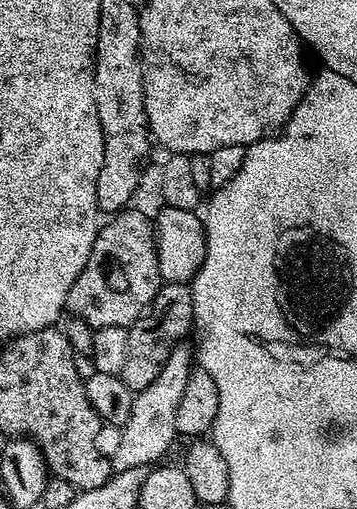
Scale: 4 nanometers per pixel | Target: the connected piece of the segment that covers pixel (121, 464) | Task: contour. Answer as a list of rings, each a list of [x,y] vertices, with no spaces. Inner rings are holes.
[[[182,350],[178,354],[178,358],[174,354],[167,353],[162,360],[162,367],[156,376],[156,380],[152,380],[152,384],[148,384],[148,388],[137,391],[132,404],[132,412],[128,416],[125,426],[121,427],[122,442],[118,442],[114,446],[114,454],[112,453],[112,466],[115,471],[128,470],[137,466],[149,467],[151,464],[157,463],[173,444],[174,438],[178,434],[176,428],[176,404],[180,404],[180,396],[184,396],[184,384],[188,384],[188,376],[192,369],[190,363],[190,354],[186,350]]]

